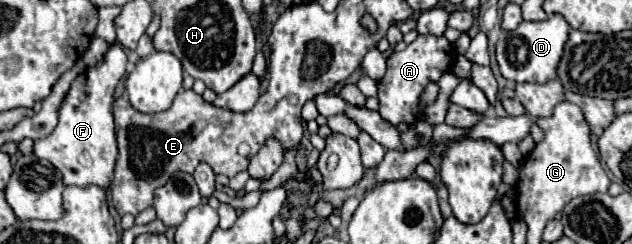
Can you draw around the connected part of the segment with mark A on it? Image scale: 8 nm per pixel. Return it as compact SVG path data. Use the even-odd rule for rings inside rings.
M418 35L406 49L394 51L388 57L386 75L378 81L378 101L380 101L380 115L392 123L412 123L420 109L420 95L424 93L428 83L436 83L442 73L452 67L452 43L446 37L424 37Z

